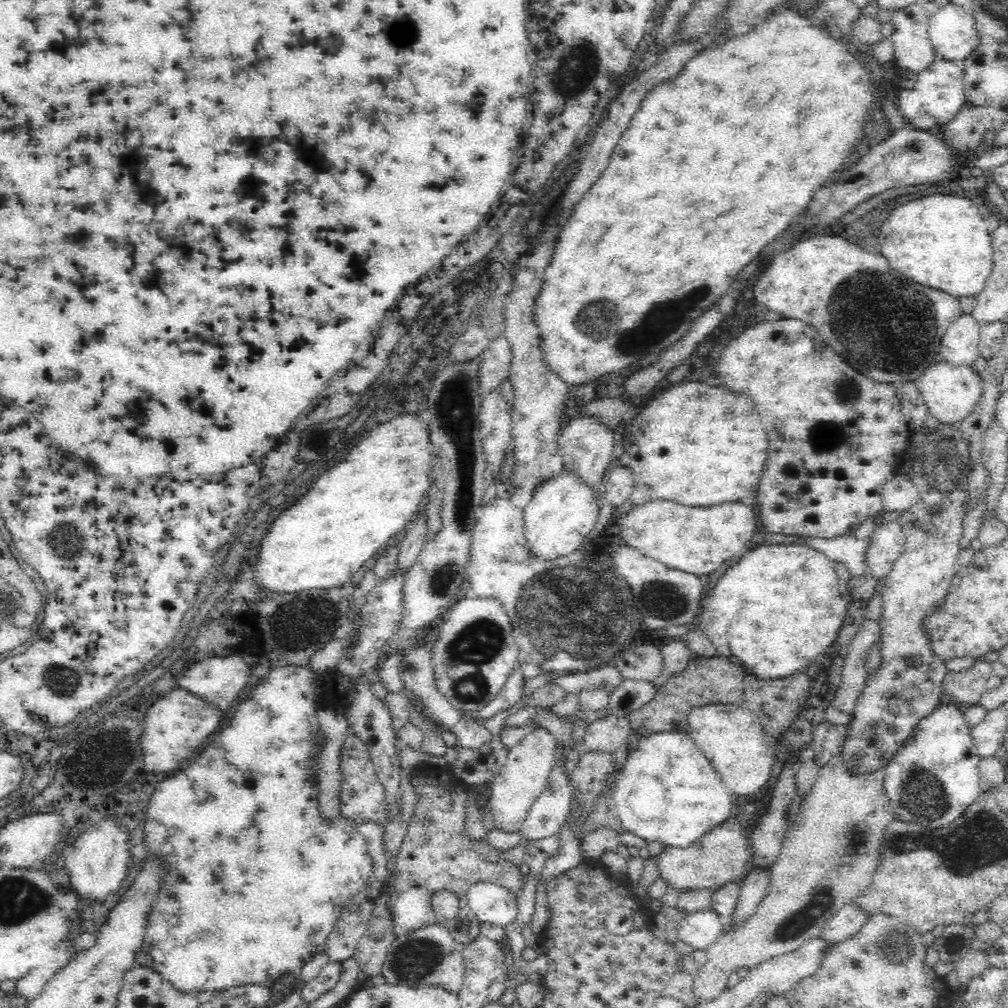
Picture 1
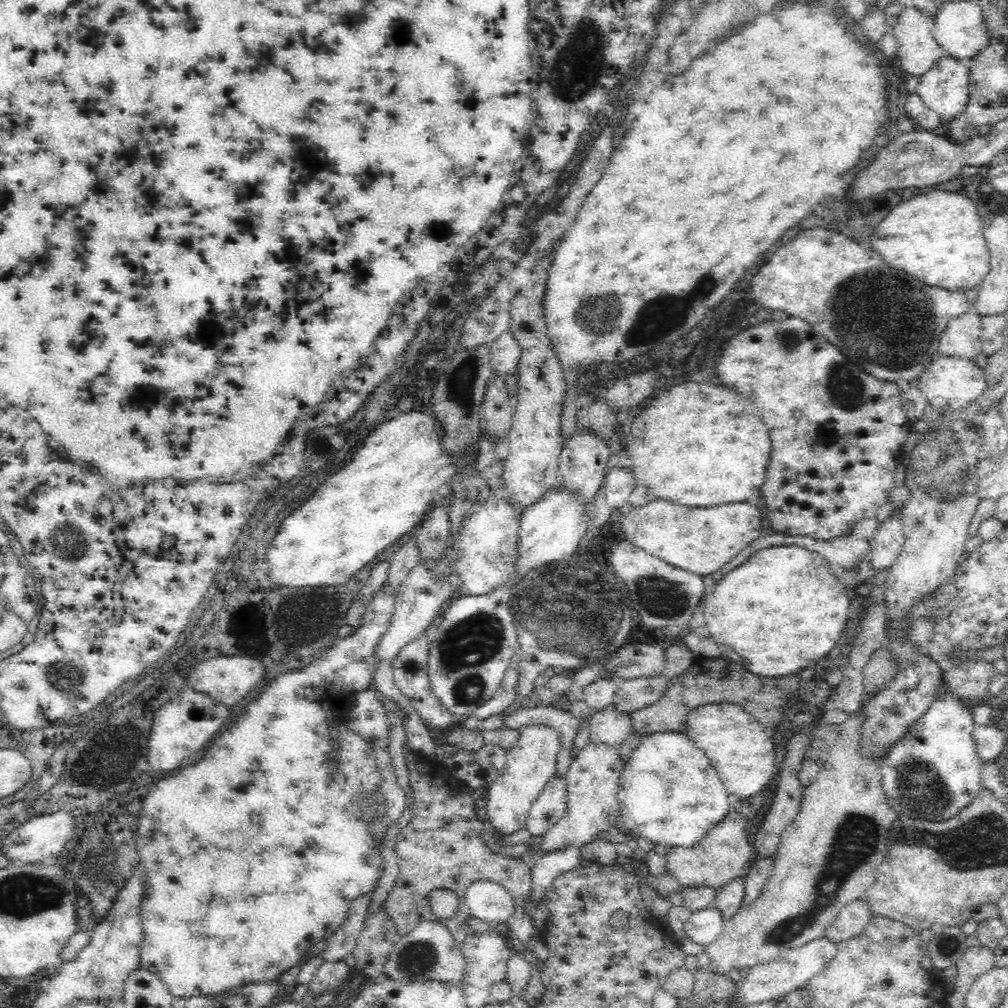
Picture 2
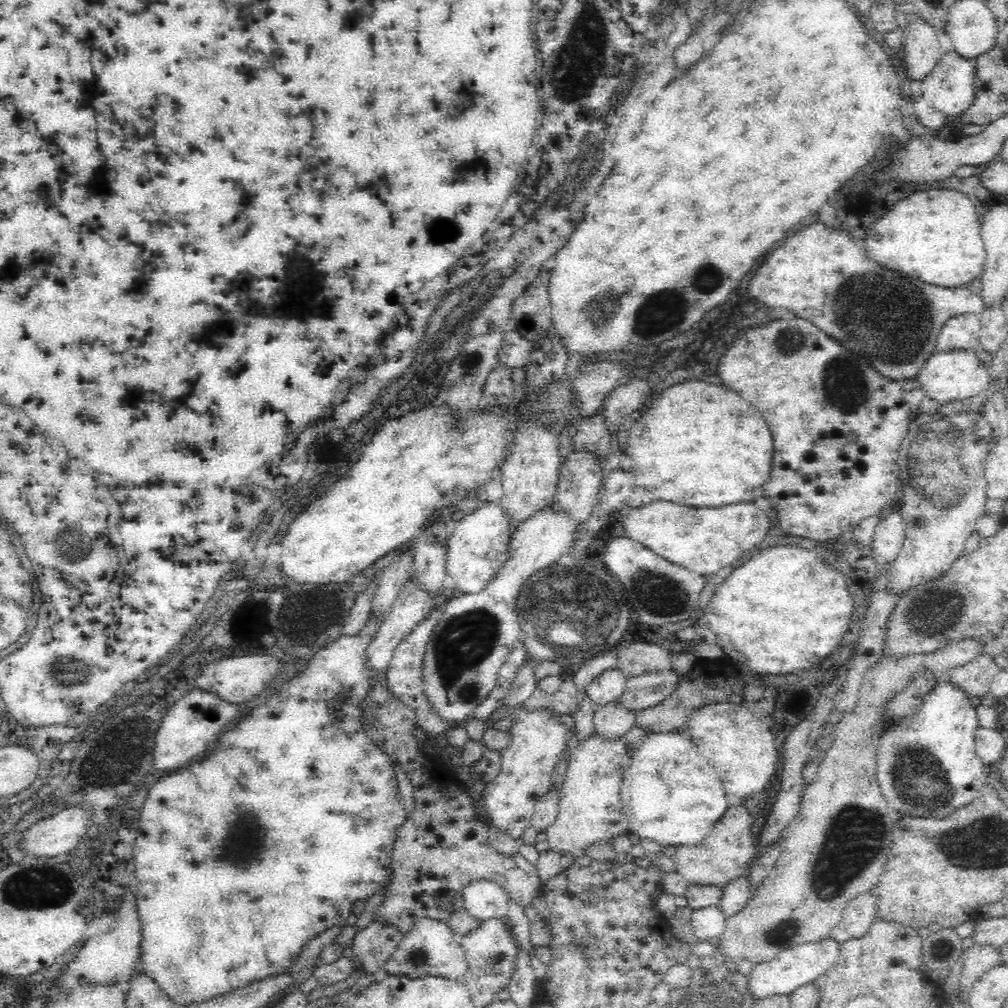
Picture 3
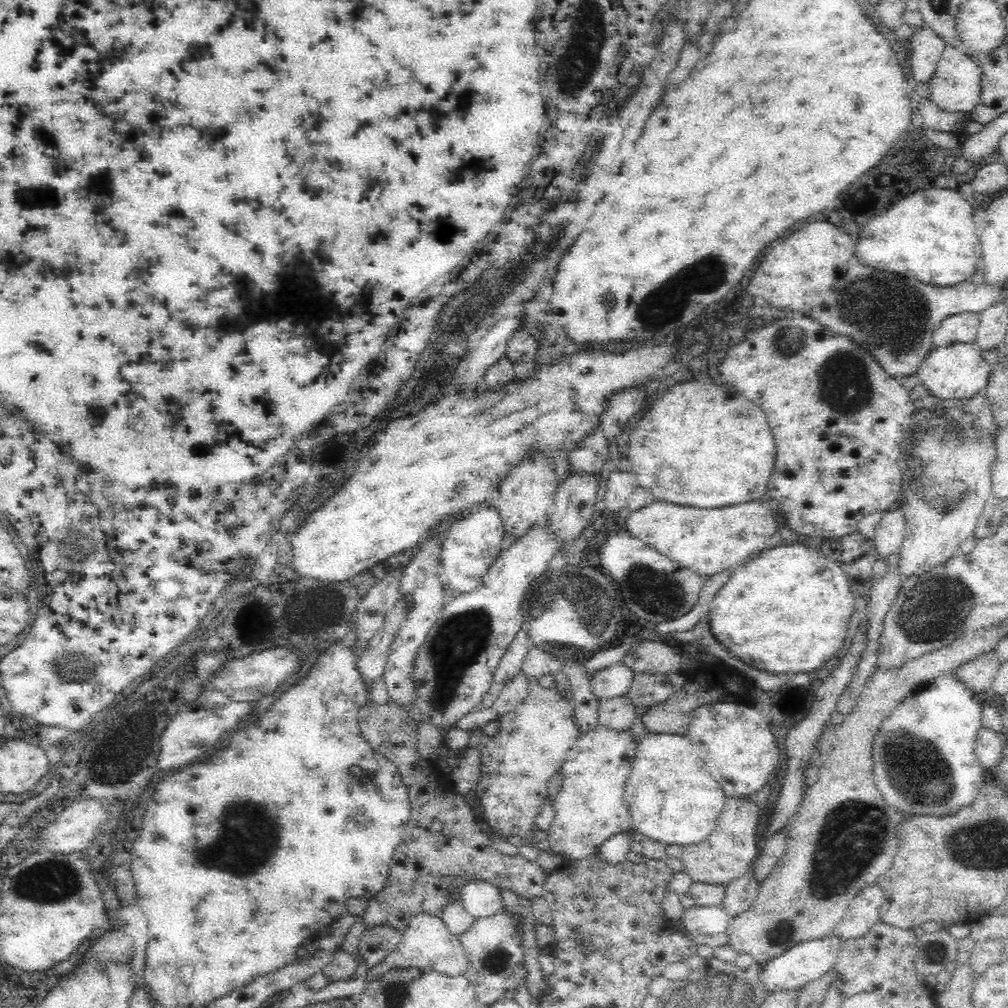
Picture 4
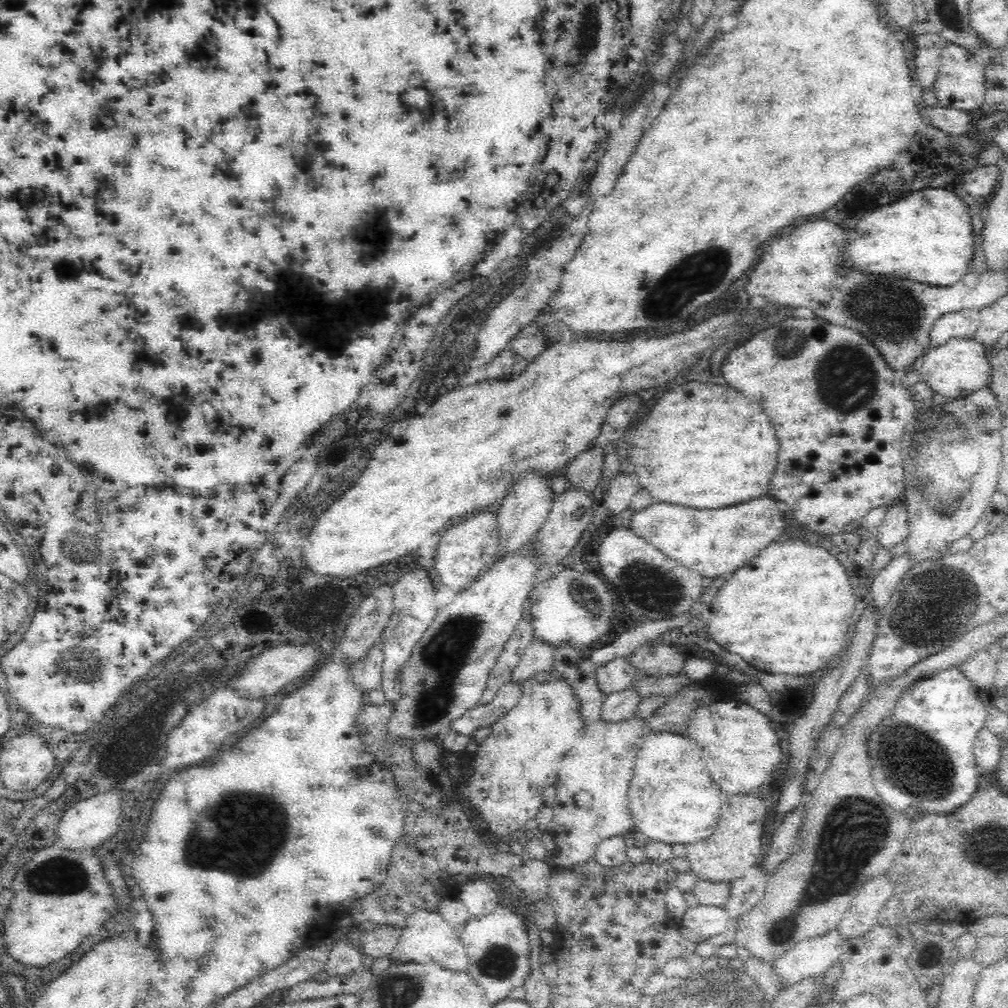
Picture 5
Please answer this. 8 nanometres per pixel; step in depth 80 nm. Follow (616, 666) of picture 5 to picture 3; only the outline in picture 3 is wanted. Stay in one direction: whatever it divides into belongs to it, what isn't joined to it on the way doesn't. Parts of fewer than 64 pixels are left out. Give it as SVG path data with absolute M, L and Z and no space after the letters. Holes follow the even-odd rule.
M615 667L602 672L585 690L588 693L588 697L592 699L594 706L599 707L610 701L620 699L628 679L629 676L626 673L622 673L620 668Z

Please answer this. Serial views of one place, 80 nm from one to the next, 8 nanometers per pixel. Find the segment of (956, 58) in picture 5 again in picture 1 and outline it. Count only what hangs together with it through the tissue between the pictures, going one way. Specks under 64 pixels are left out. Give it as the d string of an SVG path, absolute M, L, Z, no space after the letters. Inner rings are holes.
M938 56L925 71L920 72L913 87L922 96L922 102L924 102L928 113L934 116L937 122L936 129L951 122L966 103L963 66L958 62L946 60L944 57Z

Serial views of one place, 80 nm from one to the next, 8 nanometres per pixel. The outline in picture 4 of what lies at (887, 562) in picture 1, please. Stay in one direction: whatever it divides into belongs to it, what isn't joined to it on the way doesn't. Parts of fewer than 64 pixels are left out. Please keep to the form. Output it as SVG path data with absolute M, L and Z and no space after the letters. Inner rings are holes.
M897 505L889 508L880 524L876 526L875 536L872 538L876 551L886 559L890 555L898 554L906 536L906 519L904 511Z

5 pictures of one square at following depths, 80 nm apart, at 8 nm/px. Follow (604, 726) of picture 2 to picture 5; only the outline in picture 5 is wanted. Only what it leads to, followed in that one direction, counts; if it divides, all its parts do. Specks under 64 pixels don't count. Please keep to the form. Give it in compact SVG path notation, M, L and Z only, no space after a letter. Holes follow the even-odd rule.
M635 685L626 687L621 691L605 694L601 708L602 719L610 722L630 719L634 716L640 700L640 693Z

